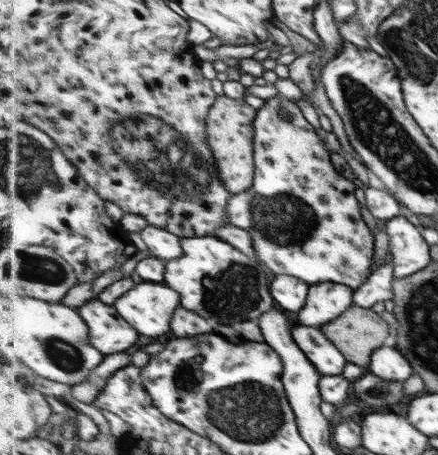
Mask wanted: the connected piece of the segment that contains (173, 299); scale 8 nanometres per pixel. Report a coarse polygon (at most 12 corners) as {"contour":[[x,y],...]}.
{"contour":[[145,283],[115,307],[141,335],[171,331],[179,293]]}

